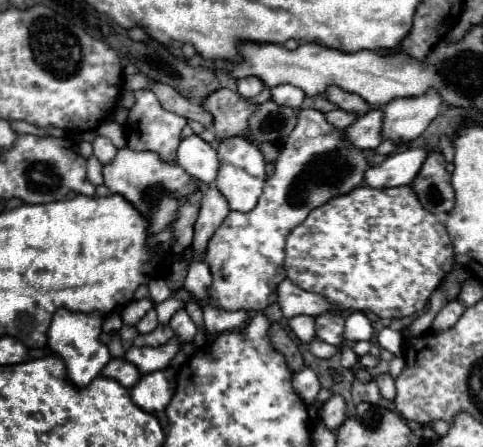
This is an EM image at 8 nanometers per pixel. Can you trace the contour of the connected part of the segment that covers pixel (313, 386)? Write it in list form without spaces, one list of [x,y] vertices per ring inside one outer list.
[[[303,367],[299,373],[293,375],[293,387],[299,393],[299,397],[311,405],[319,393],[319,379],[311,367]]]

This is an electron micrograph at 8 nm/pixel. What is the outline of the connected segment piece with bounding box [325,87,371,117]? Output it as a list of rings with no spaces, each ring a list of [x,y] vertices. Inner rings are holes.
[[[329,87],[329,89],[325,91],[325,97],[327,97],[331,103],[335,103],[339,109],[343,109],[343,111],[347,111],[347,113],[353,113],[353,115],[357,115],[357,117],[361,117],[361,115],[365,115],[367,111],[371,111],[371,105],[369,105],[365,99],[361,99],[361,97],[355,95],[355,93],[341,91],[339,87]]]

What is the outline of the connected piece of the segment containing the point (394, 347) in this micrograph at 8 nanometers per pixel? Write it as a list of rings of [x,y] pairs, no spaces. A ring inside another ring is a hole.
[[[385,327],[385,329],[379,331],[377,341],[383,349],[391,351],[393,355],[403,355],[403,335],[401,335],[401,331],[393,331],[393,329]]]

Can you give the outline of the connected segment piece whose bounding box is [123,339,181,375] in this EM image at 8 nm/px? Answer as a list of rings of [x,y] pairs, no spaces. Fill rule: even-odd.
[[[171,339],[167,345],[163,347],[129,347],[123,355],[123,359],[127,359],[129,363],[135,363],[135,367],[139,367],[141,375],[147,375],[147,371],[161,371],[165,369],[171,359],[175,357],[175,353],[179,351],[179,341]]]

